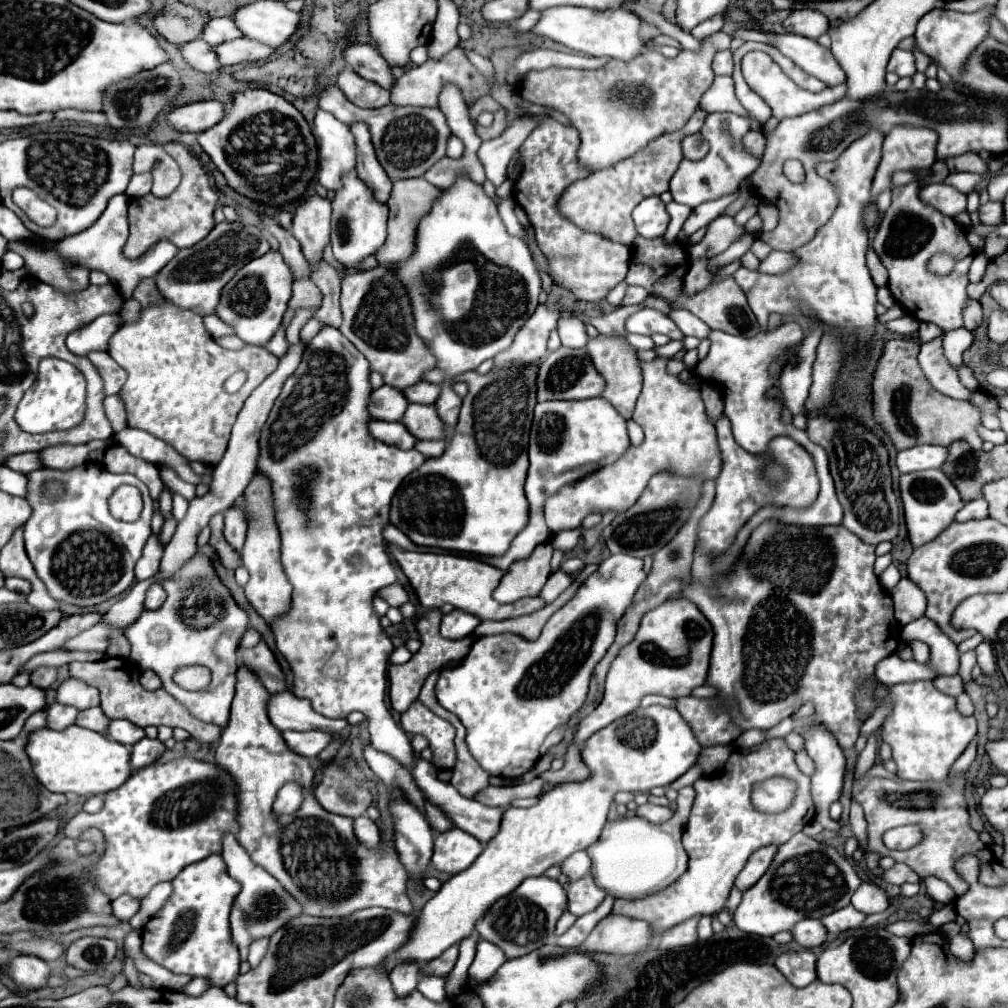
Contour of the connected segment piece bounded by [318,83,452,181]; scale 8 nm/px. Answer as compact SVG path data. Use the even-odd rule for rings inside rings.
M328 83L318 91L318 107L332 113L346 125L356 121L368 123L378 161L392 181L422 177L436 161L446 155L446 145L452 135L446 117L438 107L398 107L388 103L378 109L360 109L350 103L334 83Z

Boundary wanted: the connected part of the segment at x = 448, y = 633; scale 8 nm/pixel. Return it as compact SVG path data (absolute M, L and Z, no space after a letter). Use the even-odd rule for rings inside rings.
M454 609L454 611L450 611L450 613L446 613L442 617L440 631L442 631L442 635L446 639L462 639L462 637L472 635L478 623L480 623L480 619L476 615L460 611L460 609Z

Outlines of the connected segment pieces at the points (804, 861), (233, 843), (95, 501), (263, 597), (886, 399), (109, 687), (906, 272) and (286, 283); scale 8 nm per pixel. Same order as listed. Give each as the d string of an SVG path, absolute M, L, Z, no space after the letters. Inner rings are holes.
M796 833L790 841L778 847L774 861L758 883L744 891L732 919L744 933L774 937L780 931L792 931L792 927L802 919L822 919L836 909L844 909L850 905L850 897L860 883L862 879L854 865L832 845Z
M224 833L224 837L222 837L222 857L228 863L228 873L242 885L242 891L232 905L230 929L232 929L232 939L238 945L242 961L244 961L248 955L250 941L254 941L258 937L270 937L286 921L290 921L292 917L298 917L300 905L282 889L282 885L270 873L266 873L262 867L258 867L250 861L250 857L238 845L238 841L232 833Z
M82 463L80 467L68 469L68 471L58 471L58 469L36 469L26 475L28 477L28 495L26 499L34 513L24 525L24 547L28 553L28 559L32 561L38 577L44 581L48 593L64 603L78 605L78 607L92 607L98 605L106 599L112 599L126 591L132 581L134 581L134 565L140 559L142 547L146 539L150 537L150 517L152 517L152 497L148 493L148 487L136 479L134 475L116 475L110 471L104 471L100 463ZM50 479L58 479L66 485L66 493L58 501L44 501L42 497L42 483ZM118 485L136 485L142 493L143 510L140 518L133 523L116 520L108 511L108 497Z
M260 471L252 477L252 483L248 483L246 491L246 513L248 513L248 535L242 549L242 565L250 571L250 581L246 583L244 591L252 607L270 623L278 615L284 615L290 607L290 593L292 585L288 583L282 565L280 565L280 537L278 527L274 519L274 507L272 507L272 487Z
M890 339L890 341L884 343L884 351L882 351L882 357L878 359L878 365L876 365L876 371L874 371L874 381L872 381L876 423L884 429L884 433L888 435L888 439L892 441L892 445L898 451L910 449L910 447L922 445L922 443L948 447L952 441L958 441L958 439L970 443L972 449L980 449L982 439L976 433L976 425L980 423L978 409L972 407L968 401L950 399L950 397L942 395L940 391L932 389L932 385L928 383L928 379L924 379L924 373L920 371L920 365L916 361L918 351L920 351L920 345L912 343L910 339Z
M106 657L102 661L94 661L94 663L70 663L70 677L76 677L100 691L100 707L108 719L128 719L138 727L150 727L150 725L182 727L192 735L192 739L196 739L198 743L208 743L208 745L216 743L220 739L220 735L224 731L220 725L202 723L202 721L194 719L164 689L156 689L156 691L142 689L142 685L138 683L138 671L140 669L136 667L136 663L126 661L126 659L114 659L114 657Z
M912 181L904 187L892 189L892 205L884 213L878 231L872 241L872 249L878 253L882 265L888 271L888 289L894 299L916 321L936 323L942 331L962 327L962 309L968 301L966 273L974 259L974 251L966 241L966 233L952 217L942 215L932 205L920 199L920 183ZM936 253L948 253L954 257L954 269L948 275L936 275L928 271L928 261Z
M268 251L266 255L246 263L224 287L216 315L234 329L234 333L248 345L266 345L280 327L288 299L292 295L294 275L288 271L280 251Z

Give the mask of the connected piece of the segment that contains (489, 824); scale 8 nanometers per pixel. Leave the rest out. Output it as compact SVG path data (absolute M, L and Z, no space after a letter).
M418 757L416 767L414 767L414 771L412 771L412 777L414 777L416 785L424 791L424 795L426 795L432 803L436 803L440 809L446 811L446 815L452 819L452 823L454 823L456 827L460 827L462 831L472 833L472 835L474 835L480 843L484 843L484 845L486 845L488 841L492 841L494 835L496 835L496 831L500 829L500 819L502 819L502 815L504 815L506 809L488 807L488 805L484 805L484 803L480 803L480 801L474 801L474 799L464 799L450 783L440 781L440 779L436 777L436 771L438 771L438 769L436 769L430 761L424 761L424 759Z

